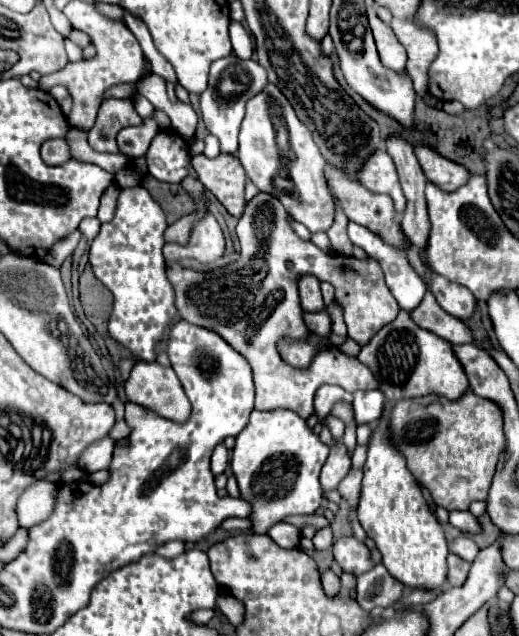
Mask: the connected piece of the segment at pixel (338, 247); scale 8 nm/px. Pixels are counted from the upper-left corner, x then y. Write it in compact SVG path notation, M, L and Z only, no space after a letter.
M337 205L335 223L333 223L333 225L331 225L331 229L327 231L327 235L329 235L331 245L333 245L333 249L335 249L337 253L351 257L351 255L353 255L353 245L351 245L351 241L349 241L347 233L345 233L347 223L349 223L349 219L345 217L345 213L341 213L341 209L339 209L339 205Z

